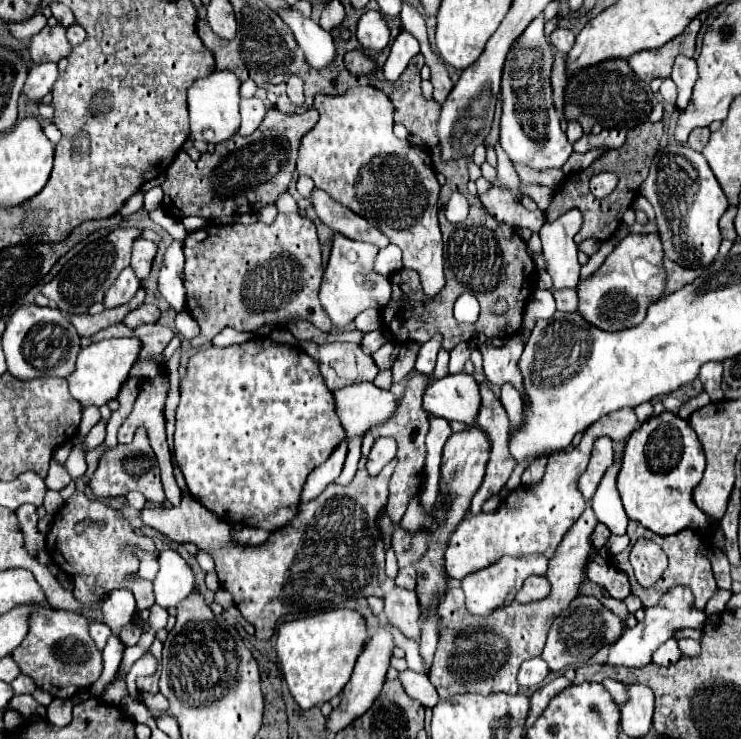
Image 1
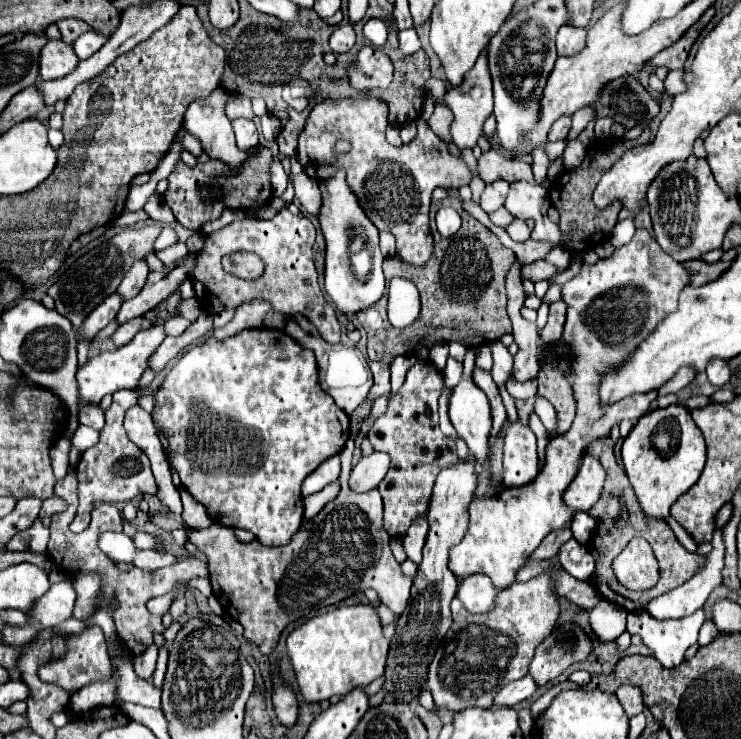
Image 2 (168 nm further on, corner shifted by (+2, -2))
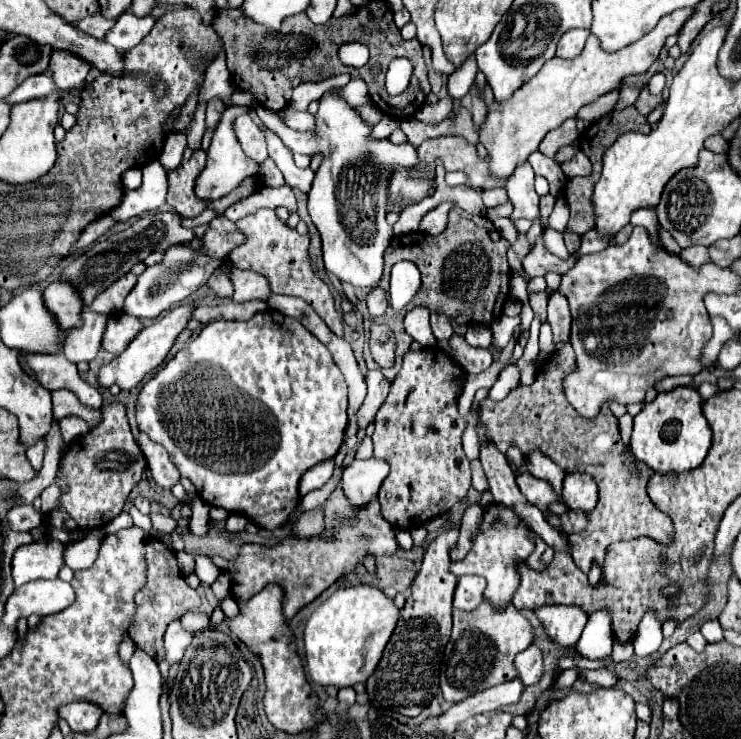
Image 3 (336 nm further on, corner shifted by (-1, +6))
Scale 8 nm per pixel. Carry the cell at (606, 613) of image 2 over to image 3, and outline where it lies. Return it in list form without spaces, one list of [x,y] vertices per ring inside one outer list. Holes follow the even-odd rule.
[[[598,610],[588,618],[588,624],[576,642],[576,654],[588,660],[606,660],[612,656],[612,618],[606,610]]]

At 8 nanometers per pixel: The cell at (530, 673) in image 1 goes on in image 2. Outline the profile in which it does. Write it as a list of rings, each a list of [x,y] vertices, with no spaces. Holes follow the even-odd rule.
[[[527,674],[527,676],[523,676],[523,678],[517,680],[517,682],[509,682],[509,684],[497,694],[495,704],[497,704],[497,706],[515,706],[515,704],[519,704],[521,700],[531,698],[531,696],[535,694],[535,690],[537,690],[537,684],[535,684],[535,680]]]

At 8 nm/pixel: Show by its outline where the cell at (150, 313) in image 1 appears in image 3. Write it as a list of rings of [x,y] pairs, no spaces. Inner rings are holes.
[[[118,312],[108,318],[108,324],[102,336],[102,348],[108,354],[118,356],[122,350],[126,350],[126,346],[136,338],[140,330],[142,330],[142,324],[138,318]]]

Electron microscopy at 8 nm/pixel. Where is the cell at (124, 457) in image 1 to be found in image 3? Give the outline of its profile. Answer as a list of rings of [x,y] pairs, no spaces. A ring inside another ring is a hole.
[[[108,404],[102,408],[102,416],[104,418],[100,426],[66,446],[56,472],[56,476],[64,476],[66,482],[60,504],[84,530],[104,528],[112,518],[116,518],[122,512],[128,494],[140,482],[142,472],[146,470],[144,454],[132,438],[124,406]]]

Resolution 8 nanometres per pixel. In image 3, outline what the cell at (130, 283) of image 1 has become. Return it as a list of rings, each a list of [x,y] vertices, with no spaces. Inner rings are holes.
[[[88,308],[82,312],[84,324],[82,328],[70,330],[68,336],[64,338],[62,344],[62,354],[68,358],[68,362],[78,364],[78,362],[92,362],[100,350],[100,340],[104,334],[106,326],[106,316],[96,314]]]

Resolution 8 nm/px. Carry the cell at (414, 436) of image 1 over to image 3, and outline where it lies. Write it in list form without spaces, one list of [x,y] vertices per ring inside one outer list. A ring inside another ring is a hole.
[[[420,348],[408,350],[402,360],[402,368],[390,386],[390,394],[386,402],[380,406],[376,414],[376,430],[372,434],[374,440],[374,458],[386,460],[390,466],[390,474],[380,486],[380,506],[382,516],[392,526],[420,526],[426,520],[442,516],[448,512],[458,500],[468,494],[470,488],[470,462],[462,450],[462,432],[464,418],[458,414],[458,398],[464,392],[466,372],[462,366],[452,360],[442,348]]]

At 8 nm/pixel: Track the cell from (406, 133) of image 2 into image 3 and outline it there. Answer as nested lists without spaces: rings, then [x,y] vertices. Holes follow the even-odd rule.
[[[334,88],[320,98],[318,112],[314,114],[314,132],[288,130],[274,112],[262,106],[256,108],[256,114],[292,152],[322,156],[322,164],[316,170],[308,192],[308,214],[322,238],[326,270],[338,276],[338,280],[354,286],[376,286],[382,276],[382,254],[392,238],[392,226],[386,222],[388,182],[396,170],[420,164],[414,146],[410,142],[396,146],[390,140],[372,138],[372,126],[366,124],[360,112],[340,96],[340,88]],[[342,218],[366,218],[366,228],[346,228]]]

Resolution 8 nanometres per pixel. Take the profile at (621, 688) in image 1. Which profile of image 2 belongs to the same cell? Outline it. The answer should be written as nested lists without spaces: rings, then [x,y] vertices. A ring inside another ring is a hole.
[[[619,686],[615,696],[619,698],[619,702],[621,702],[627,716],[639,714],[643,710],[643,694],[637,686]]]

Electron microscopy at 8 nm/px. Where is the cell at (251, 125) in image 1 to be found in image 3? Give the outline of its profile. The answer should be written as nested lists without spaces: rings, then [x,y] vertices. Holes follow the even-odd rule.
[[[248,114],[238,116],[234,120],[234,132],[242,144],[242,150],[249,158],[256,160],[259,164],[268,158],[265,136],[258,128],[258,124],[252,120],[252,116]]]

